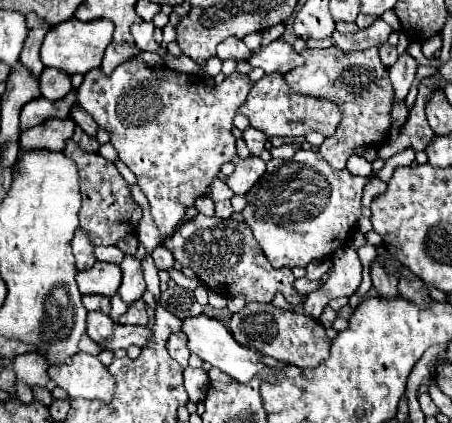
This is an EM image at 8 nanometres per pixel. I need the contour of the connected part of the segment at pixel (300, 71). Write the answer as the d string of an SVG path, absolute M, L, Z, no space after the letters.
M337 47L303 49L301 55L305 57L305 65L285 73L283 77L295 93L327 99L339 107L341 123L337 125L335 135L327 137L318 151L331 167L343 169L347 159L355 155L357 147L375 147L387 139L393 105L393 87L389 83L389 73L379 59L377 47L349 53Z

